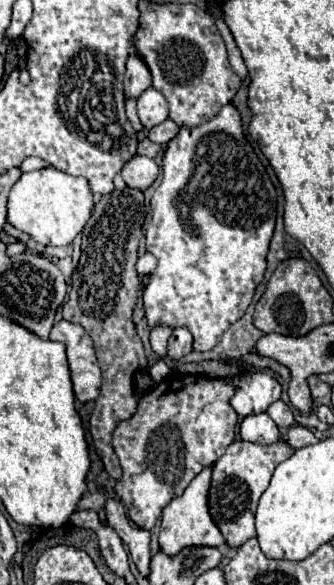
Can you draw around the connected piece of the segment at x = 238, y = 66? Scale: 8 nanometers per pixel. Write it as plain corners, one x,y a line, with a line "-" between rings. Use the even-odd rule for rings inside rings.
217,19
215,24
218,30
220,30
220,34
222,34
223,40
226,44
230,66
232,66
234,73
240,76
243,83
248,75
248,71
235,40
223,19

